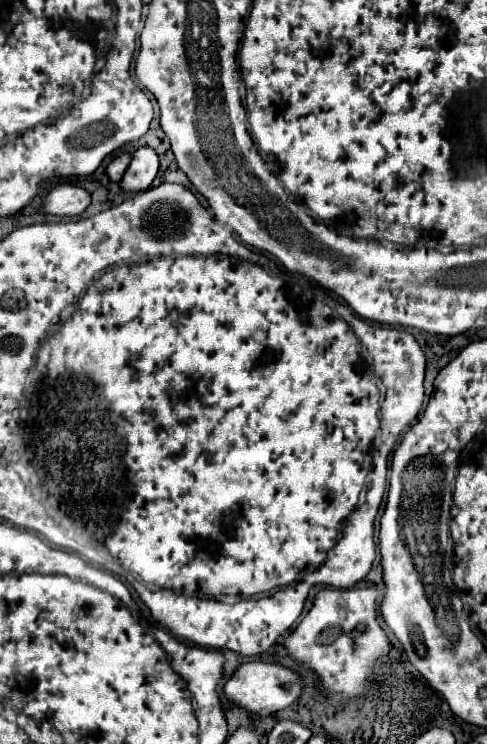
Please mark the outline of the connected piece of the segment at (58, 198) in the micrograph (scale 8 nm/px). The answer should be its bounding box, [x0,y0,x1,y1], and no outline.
[38,184,90,216]

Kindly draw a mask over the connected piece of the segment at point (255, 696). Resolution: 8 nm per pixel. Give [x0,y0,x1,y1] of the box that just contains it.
[224,660,302,716]

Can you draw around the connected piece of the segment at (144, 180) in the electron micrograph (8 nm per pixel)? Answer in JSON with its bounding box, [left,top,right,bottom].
[120,148,158,192]

